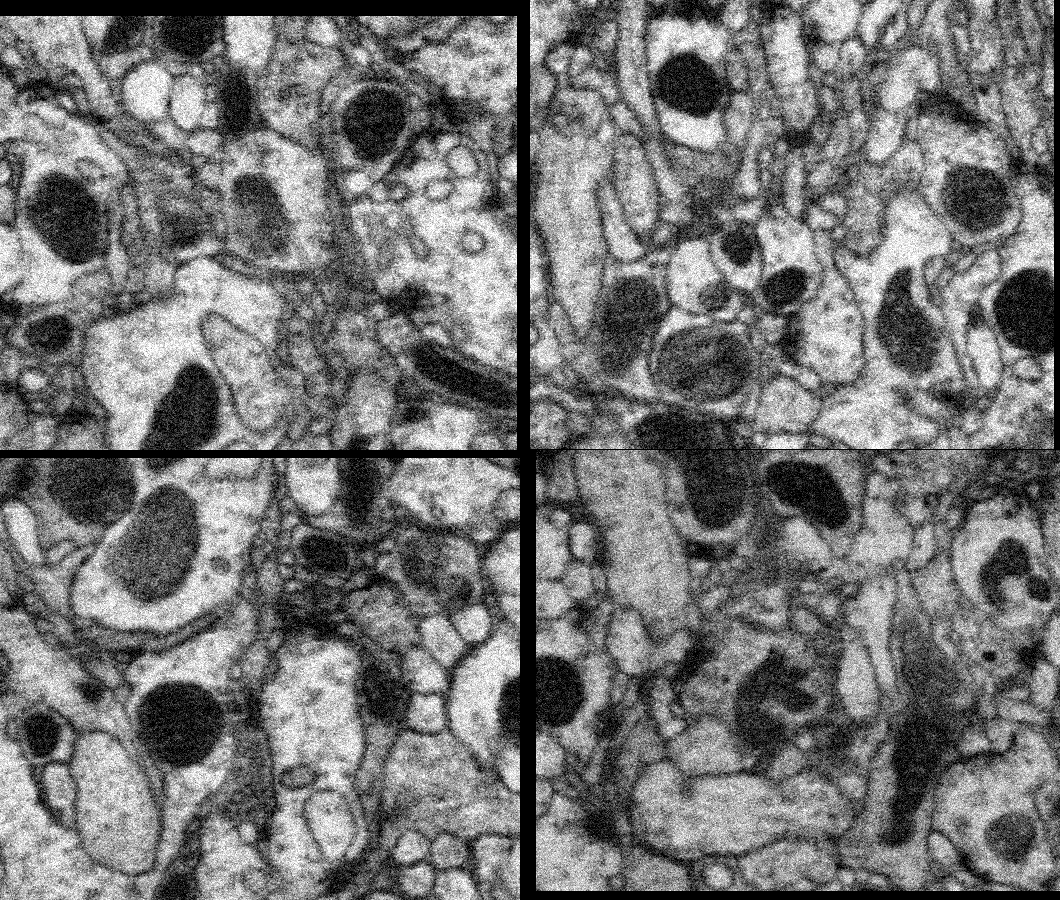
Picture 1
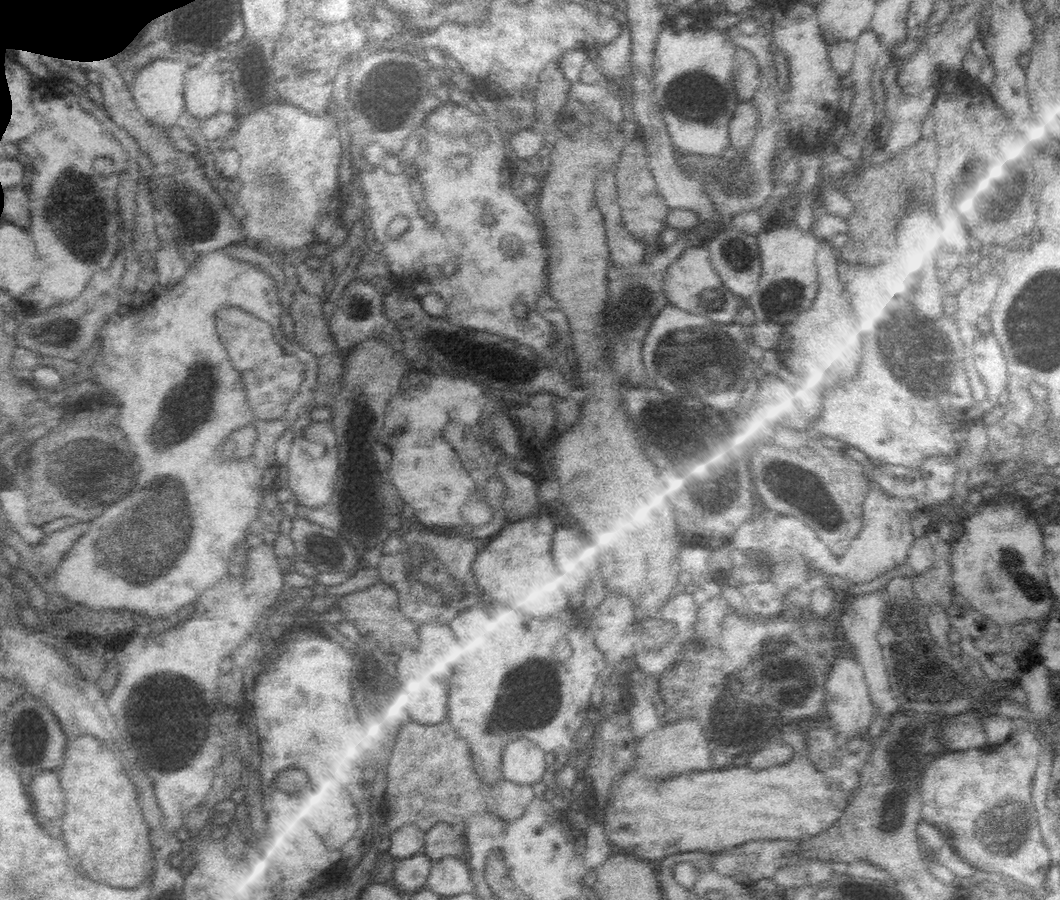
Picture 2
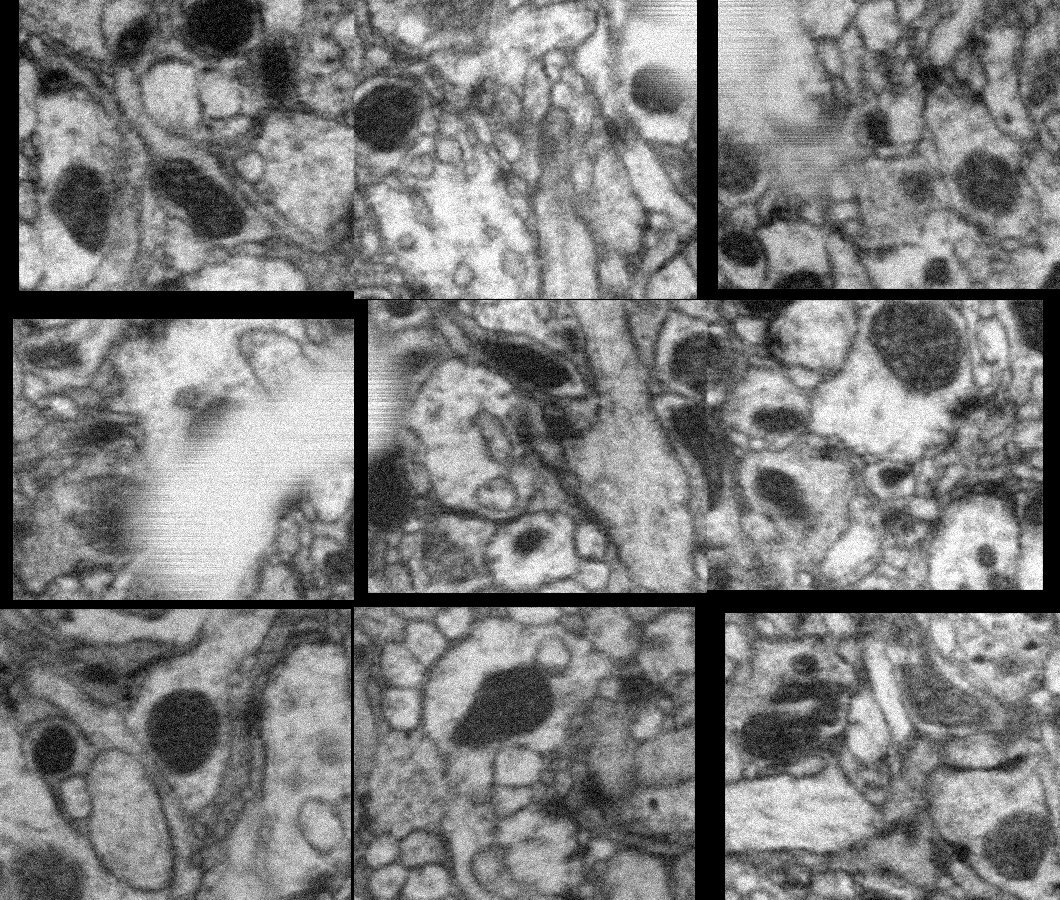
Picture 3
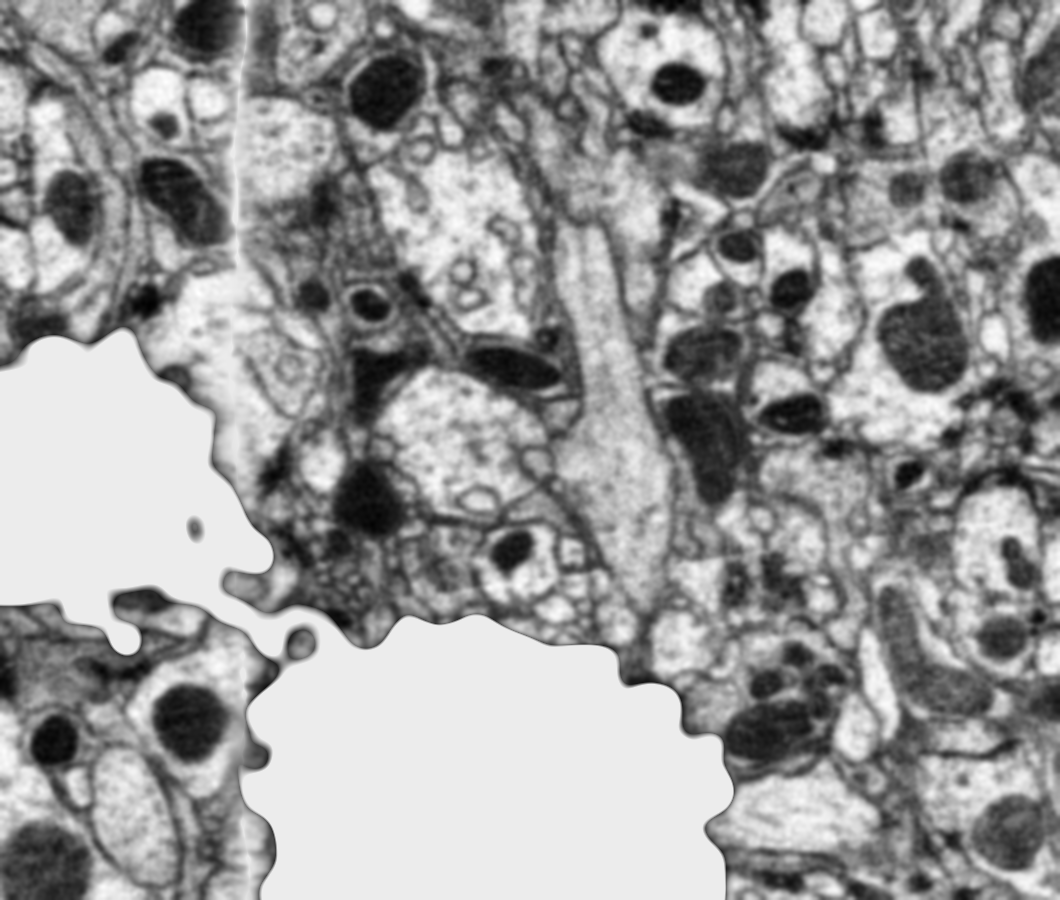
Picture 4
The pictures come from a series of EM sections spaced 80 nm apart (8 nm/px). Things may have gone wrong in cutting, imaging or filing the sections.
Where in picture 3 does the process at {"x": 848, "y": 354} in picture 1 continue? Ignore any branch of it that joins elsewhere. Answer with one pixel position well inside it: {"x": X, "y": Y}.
{"x": 813, "y": 334}

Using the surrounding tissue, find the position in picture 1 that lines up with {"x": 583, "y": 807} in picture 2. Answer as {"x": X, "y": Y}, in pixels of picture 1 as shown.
{"x": 611, "y": 808}

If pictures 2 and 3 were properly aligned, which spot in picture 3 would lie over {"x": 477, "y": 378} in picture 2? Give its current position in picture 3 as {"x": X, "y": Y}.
{"x": 507, "y": 375}

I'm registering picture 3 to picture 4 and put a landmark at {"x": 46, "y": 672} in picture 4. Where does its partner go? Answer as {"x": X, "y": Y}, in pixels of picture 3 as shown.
{"x": 47, "y": 683}

